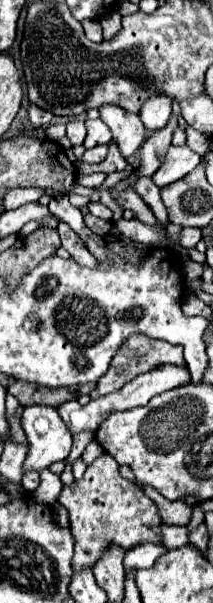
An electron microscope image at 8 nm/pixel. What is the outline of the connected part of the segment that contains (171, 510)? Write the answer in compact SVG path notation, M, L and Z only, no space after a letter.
M140 485L139 487L142 487L142 491L158 505L160 517L164 519L166 525L188 525L190 523L190 519L192 519L192 507L188 503L184 503L184 501L172 503L172 501L160 497L156 493L156 489L152 489L152 487L146 487L146 485Z

